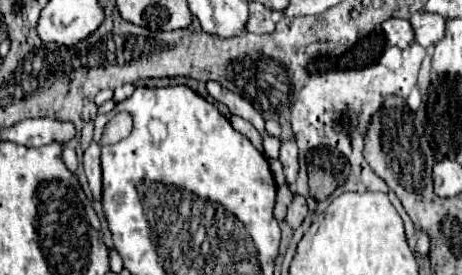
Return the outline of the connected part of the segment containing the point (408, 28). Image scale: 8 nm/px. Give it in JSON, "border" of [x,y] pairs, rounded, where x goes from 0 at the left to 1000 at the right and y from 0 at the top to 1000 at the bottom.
{"border":[[[840,69],[827,84],[827,105],[835,120],[840,164],[857,164],[866,178],[879,178],[896,142],[896,105],[883,69]]]}

